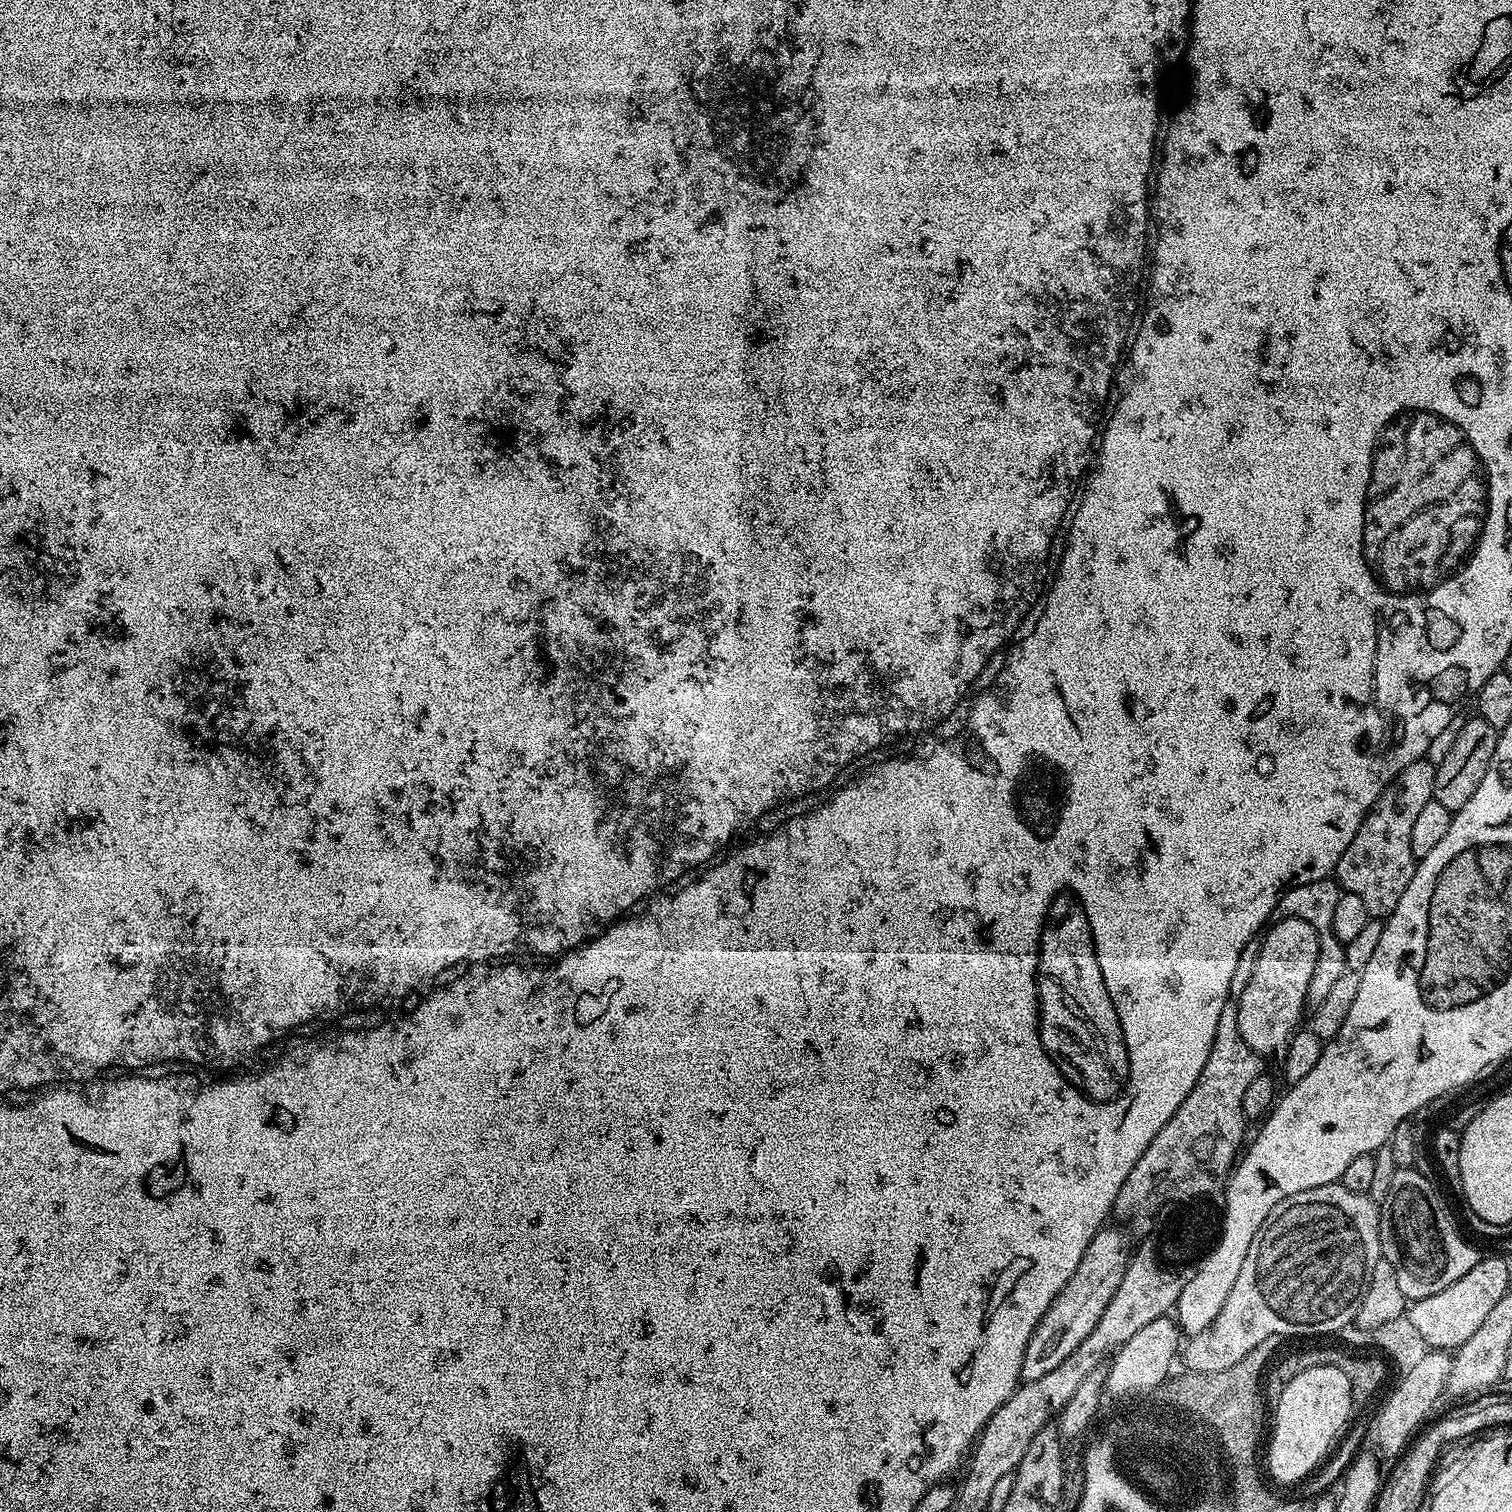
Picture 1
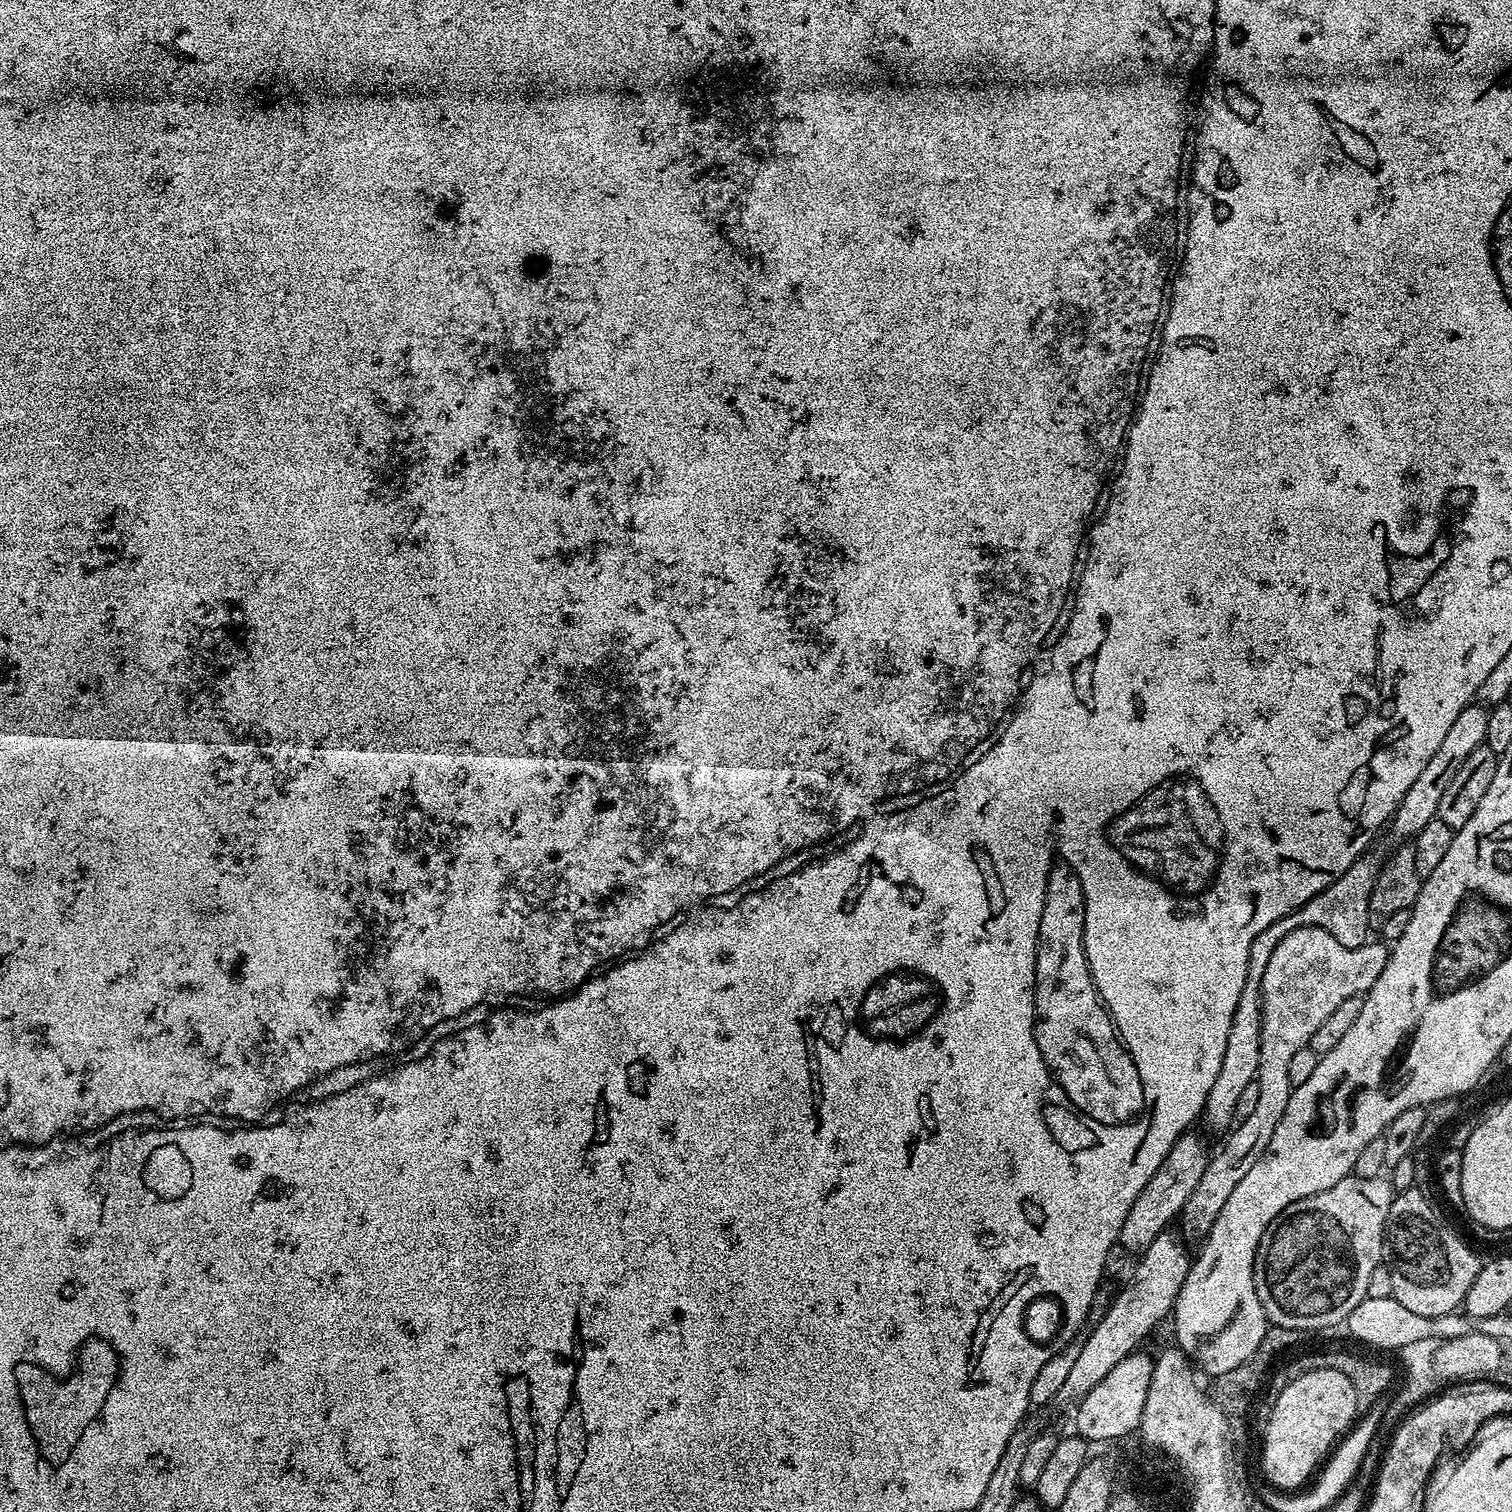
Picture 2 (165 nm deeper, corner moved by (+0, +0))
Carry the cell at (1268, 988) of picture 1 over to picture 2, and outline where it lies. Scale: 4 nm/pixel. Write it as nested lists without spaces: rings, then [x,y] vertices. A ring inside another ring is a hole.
[[[1302,926],[1290,930],[1286,938],[1274,946],[1274,954],[1270,954],[1260,987],[1262,1046],[1256,1071],[1256,1081],[1260,1087],[1258,1103],[1250,1118],[1239,1121],[1227,1133],[1229,1136],[1224,1149],[1209,1159],[1209,1173],[1213,1177],[1220,1176],[1220,1180],[1206,1178],[1200,1184],[1200,1191],[1190,1194],[1190,1202],[1186,1202],[1182,1213],[1184,1222],[1211,1226],[1218,1218],[1226,1198],[1234,1194],[1234,1186],[1246,1178],[1247,1172],[1252,1169],[1254,1162],[1258,1162],[1266,1146],[1270,1146],[1270,1138],[1274,1138],[1274,1130],[1278,1122],[1282,1122],[1282,1114],[1286,1114],[1286,1106],[1292,1097],[1290,1061],[1294,1059],[1294,1054],[1298,1054],[1298,1050],[1308,1047],[1310,1038],[1314,1038],[1314,1030],[1318,1030],[1318,1026],[1322,1026],[1322,1022],[1326,1022],[1326,1018],[1330,1018],[1330,1014],[1334,1014],[1334,1010],[1338,1010],[1346,998],[1364,996],[1374,982],[1378,982],[1378,974],[1386,970],[1390,951],[1387,943],[1379,943],[1369,942],[1347,948],[1318,926]]]

